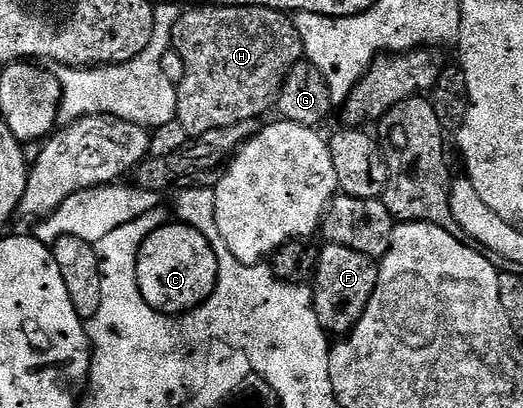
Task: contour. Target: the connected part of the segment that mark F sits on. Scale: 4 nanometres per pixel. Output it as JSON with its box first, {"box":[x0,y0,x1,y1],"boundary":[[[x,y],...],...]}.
{"box":[312,244,380,335],"boundary":[[[325,244],[323,248],[324,250],[322,248],[319,250],[316,258],[316,275],[314,278],[312,305],[316,309],[318,323],[322,326],[325,333],[329,335],[344,335],[356,324],[356,320],[360,317],[364,306],[371,299],[380,270],[377,262],[373,258],[362,255],[350,247]]]}

